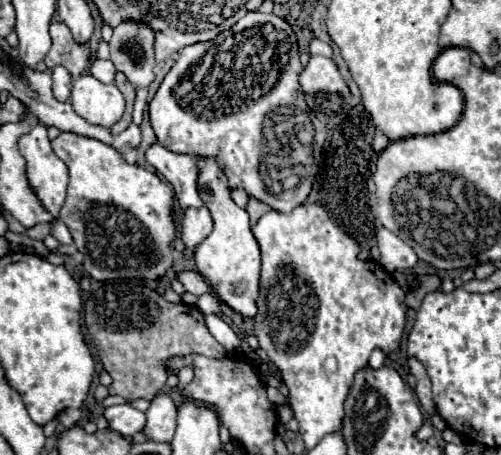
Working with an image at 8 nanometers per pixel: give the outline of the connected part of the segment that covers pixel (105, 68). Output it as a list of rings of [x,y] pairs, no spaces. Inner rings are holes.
[[[96,59],[90,65],[90,73],[96,79],[100,79],[102,83],[112,83],[114,81],[114,75],[116,75],[116,69],[112,67],[112,61],[110,59]]]

